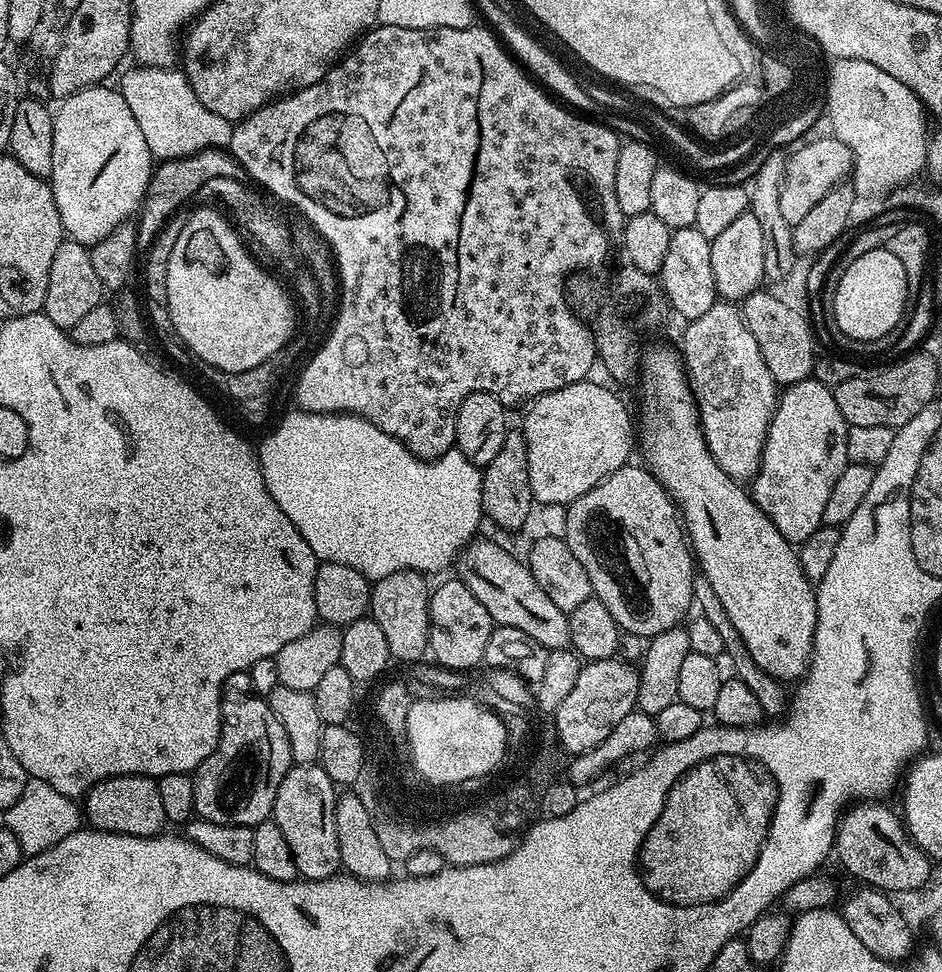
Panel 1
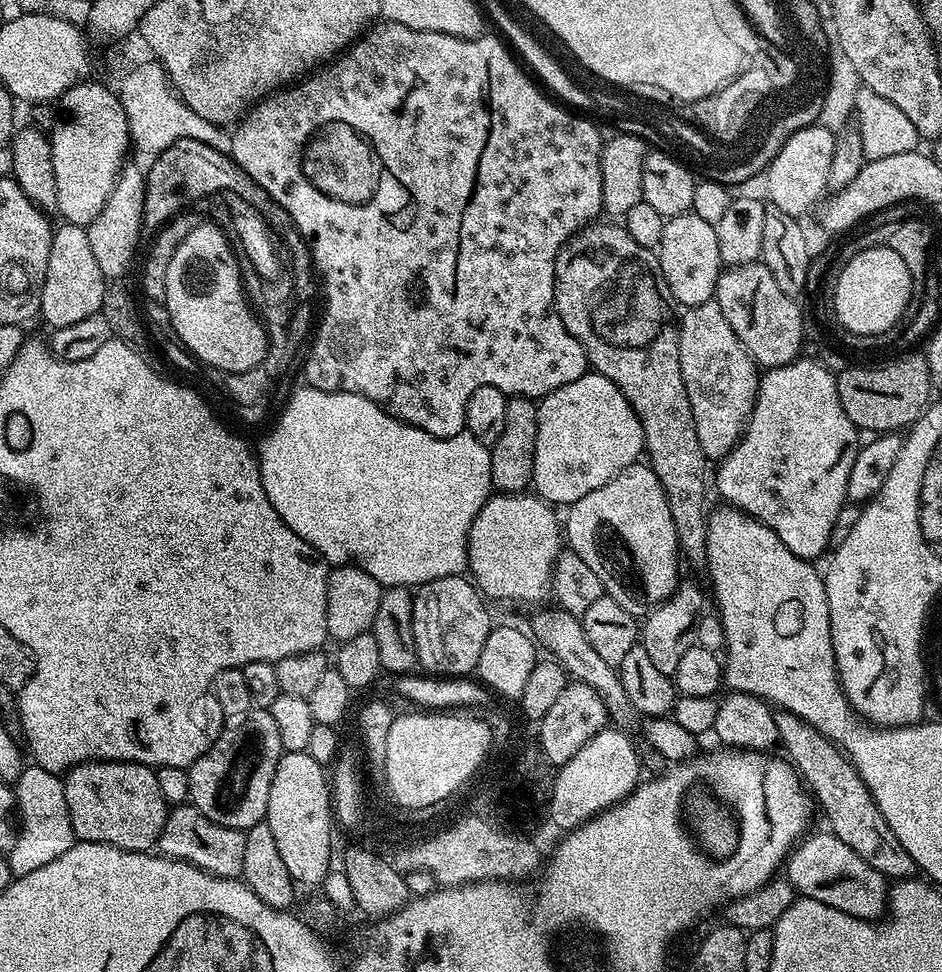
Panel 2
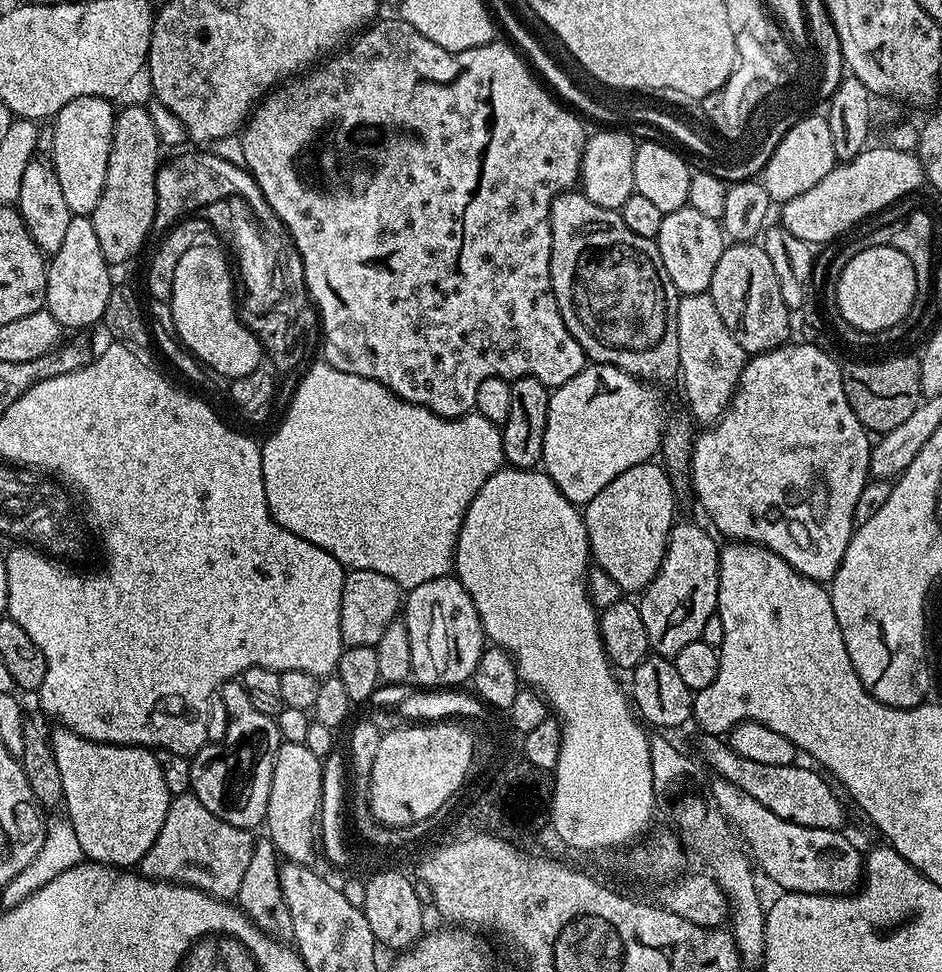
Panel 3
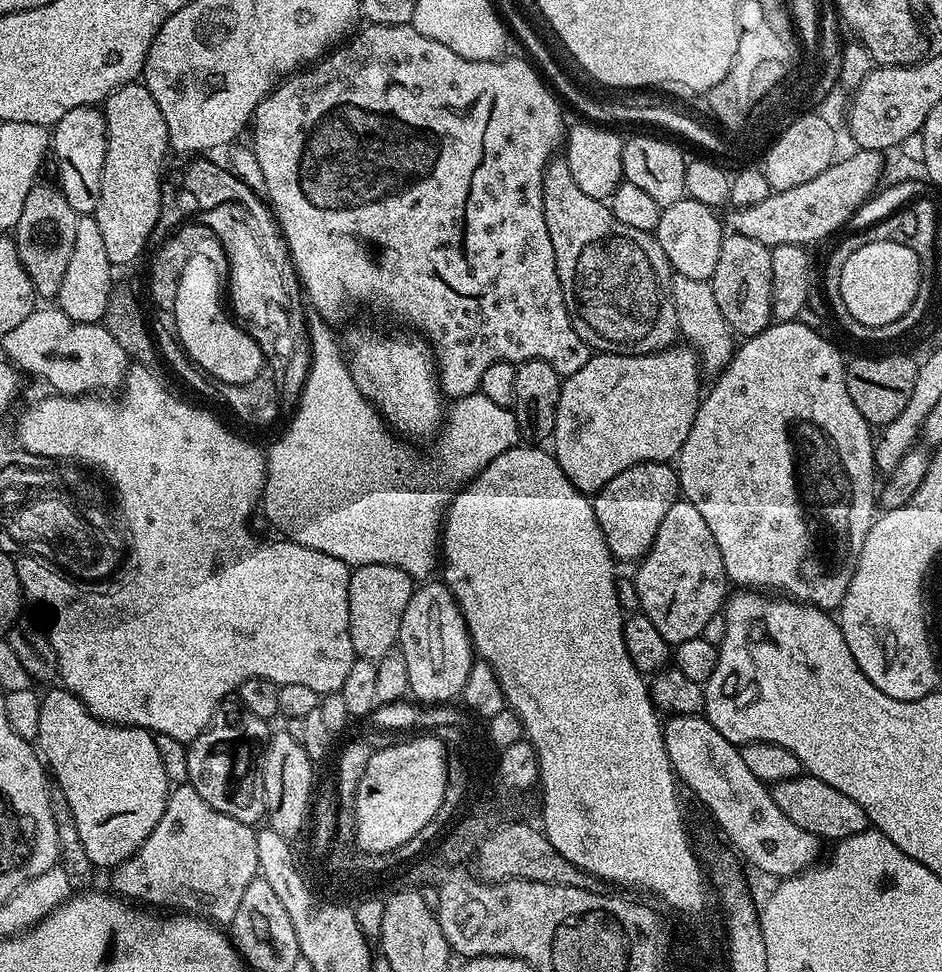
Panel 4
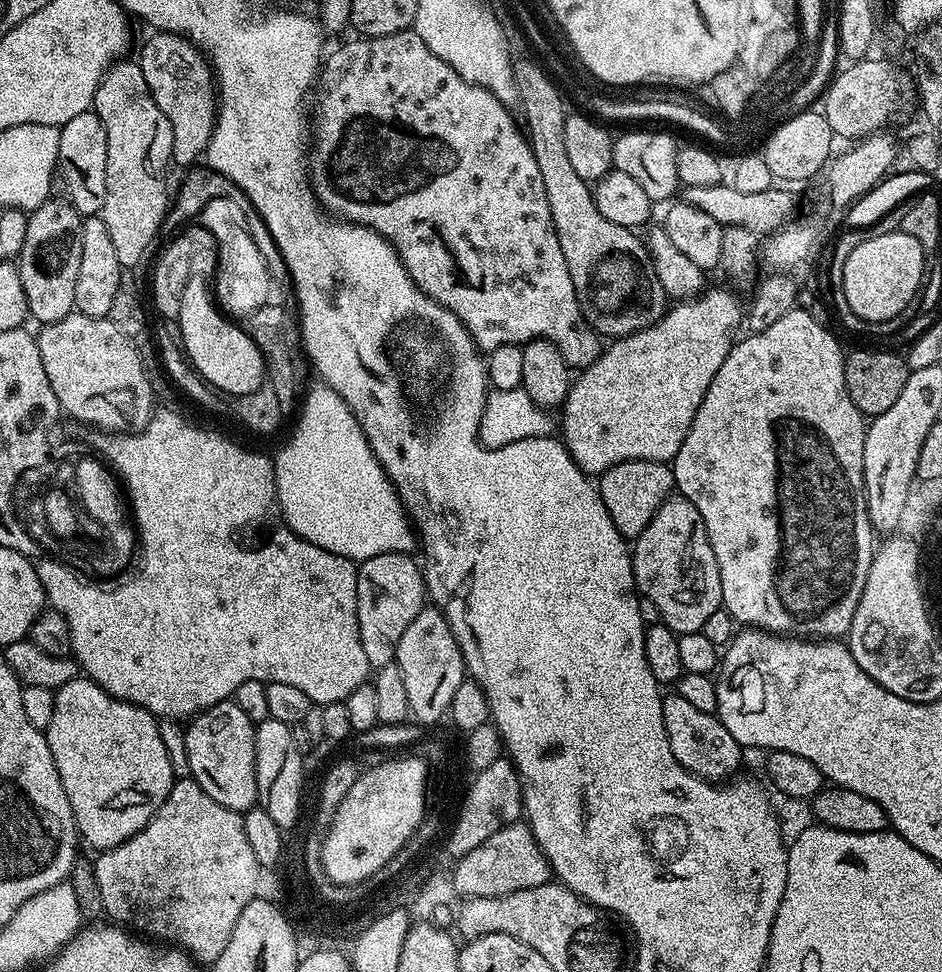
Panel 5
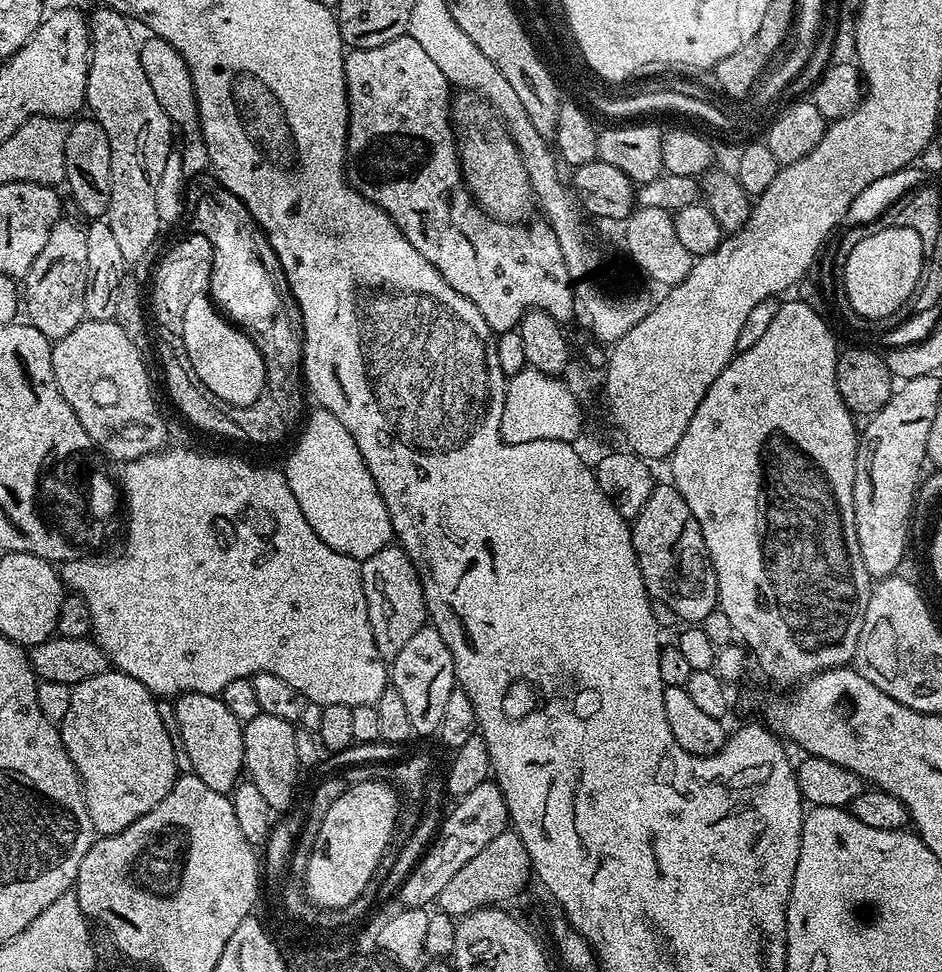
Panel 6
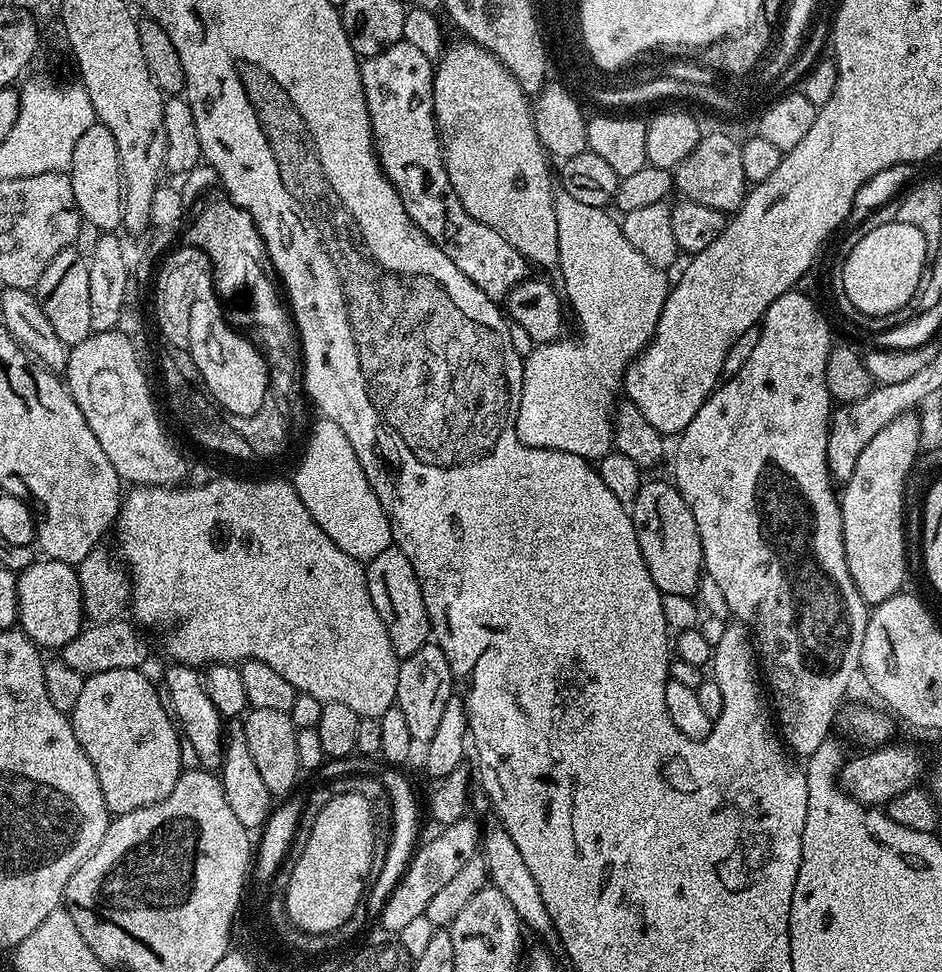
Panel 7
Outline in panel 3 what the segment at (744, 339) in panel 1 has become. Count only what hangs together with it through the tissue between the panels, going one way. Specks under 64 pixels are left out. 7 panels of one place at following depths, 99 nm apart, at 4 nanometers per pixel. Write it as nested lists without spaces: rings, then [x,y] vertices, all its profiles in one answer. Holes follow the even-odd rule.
[[[707,292],[681,295],[678,302],[678,358],[680,359],[679,379],[684,380],[684,396],[692,411],[693,421],[701,420],[701,425],[711,426],[720,419],[730,406],[732,395],[740,385],[740,375],[746,363],[746,353],[742,346],[726,330],[718,306]]]

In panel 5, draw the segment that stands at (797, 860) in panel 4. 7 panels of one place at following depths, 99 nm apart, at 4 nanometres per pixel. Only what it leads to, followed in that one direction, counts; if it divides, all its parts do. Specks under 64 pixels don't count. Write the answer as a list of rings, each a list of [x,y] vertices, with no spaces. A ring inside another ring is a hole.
[[[675,694],[665,695],[662,699],[662,722],[666,722],[666,738],[670,738],[670,750],[674,758],[686,770],[709,782],[720,782],[731,777],[740,768],[742,749],[737,740],[722,726],[720,717],[698,710],[686,698]]]

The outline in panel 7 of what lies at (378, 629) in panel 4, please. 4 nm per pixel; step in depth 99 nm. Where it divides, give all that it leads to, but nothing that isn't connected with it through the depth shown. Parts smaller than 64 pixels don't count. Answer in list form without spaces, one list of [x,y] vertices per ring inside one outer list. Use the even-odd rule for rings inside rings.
[[[393,546],[367,561],[366,571],[370,602],[374,602],[374,610],[378,610],[378,618],[382,618],[382,626],[386,626],[390,646],[394,646],[397,656],[403,658],[414,654],[414,650],[422,650],[422,646],[429,643],[432,623],[428,620],[426,602],[422,602],[422,590],[410,558]]]

